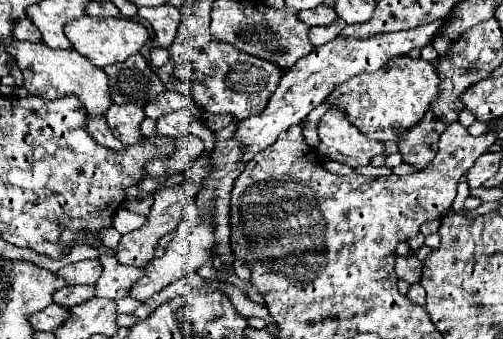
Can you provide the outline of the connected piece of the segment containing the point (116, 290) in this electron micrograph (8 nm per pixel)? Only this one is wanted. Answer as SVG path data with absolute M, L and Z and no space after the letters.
M103 253L99 259L103 263L103 275L95 285L95 289L97 289L95 293L99 297L107 297L107 299L131 297L131 295L127 295L127 291L131 291L131 287L135 287L135 279L139 279L139 275L143 275L143 267L121 265L109 253Z

